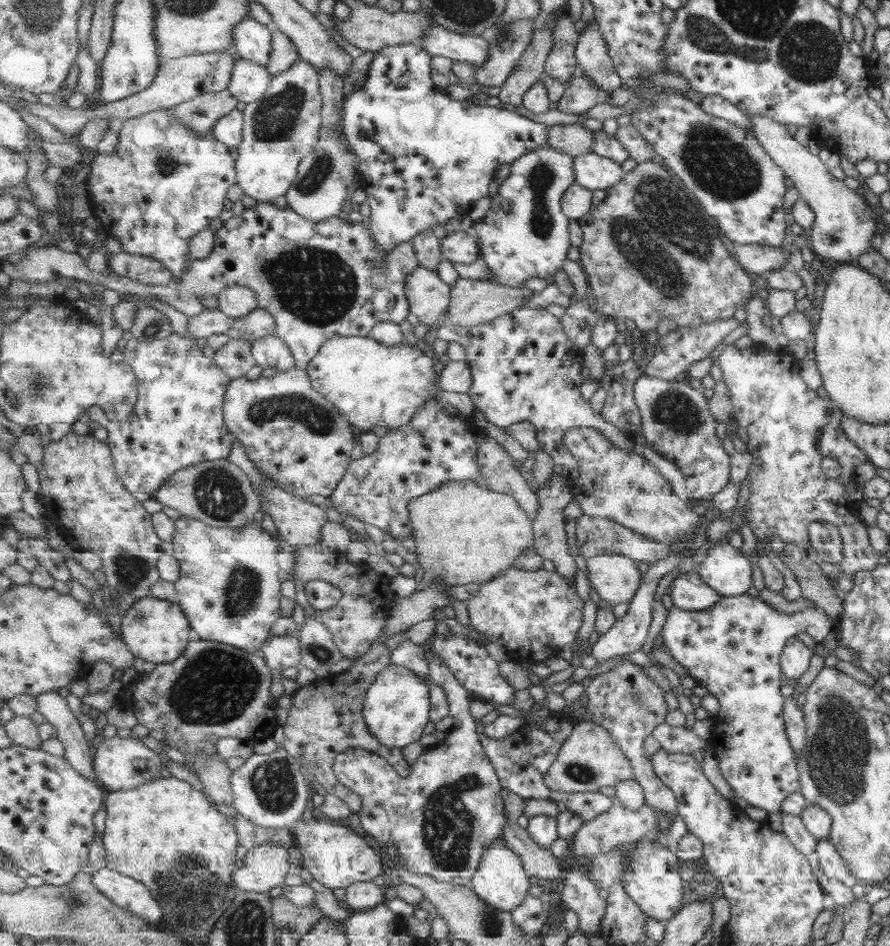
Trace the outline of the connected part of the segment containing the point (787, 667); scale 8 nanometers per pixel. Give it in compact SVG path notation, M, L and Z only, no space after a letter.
M795 635L790 636L779 656L780 672L790 680L798 679L809 665L812 651L807 649Z

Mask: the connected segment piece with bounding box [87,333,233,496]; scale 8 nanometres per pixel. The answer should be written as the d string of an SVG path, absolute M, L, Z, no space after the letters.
M170 333L167 338L162 338L161 340L141 341L139 339L131 338L126 344L123 355L123 361L130 364L136 373L138 383L139 400L137 401L137 405L135 405L135 409L133 409L133 413L129 416L129 420L126 422L113 421L109 419L109 416L105 415L105 412L101 407L91 407L88 409L87 414L91 420L97 422L108 431L106 442L109 445L109 448L112 448L112 453L116 460L117 476L120 477L125 488L128 488L129 492L145 492L145 494L149 494L151 496L153 493L157 492L161 486L163 486L163 483L165 483L171 475L181 469L201 464L201 462L227 459L227 456L231 454L231 442L233 436L229 433L229 427L227 427L227 423L225 423L224 404L225 394L227 394L228 387L231 385L233 378L227 375L227 373L217 365L214 357L209 358L204 356L203 350L197 346L195 338L181 337L176 333Z

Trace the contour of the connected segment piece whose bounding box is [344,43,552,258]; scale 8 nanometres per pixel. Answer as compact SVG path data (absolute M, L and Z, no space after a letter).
M421 44L382 48L369 64L363 86L345 98L345 135L353 153L359 157L360 186L371 208L368 227L372 229L379 258L423 232L447 224L456 215L469 214L475 200L489 196L489 186L503 166L513 165L521 156L548 146L550 140L552 130L547 124L498 106L449 98L443 88L433 84L431 68L432 56Z

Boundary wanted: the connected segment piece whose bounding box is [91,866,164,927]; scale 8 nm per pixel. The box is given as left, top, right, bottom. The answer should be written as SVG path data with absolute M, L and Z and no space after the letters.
M108 866L91 870L91 873L97 889L101 889L101 892L121 907L136 913L156 927L164 921L164 908L161 908L151 890L140 880L120 874Z

